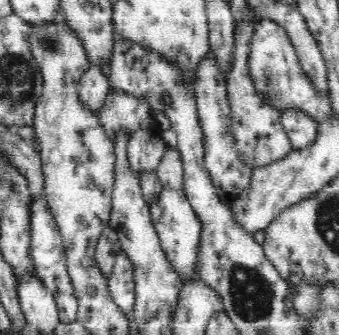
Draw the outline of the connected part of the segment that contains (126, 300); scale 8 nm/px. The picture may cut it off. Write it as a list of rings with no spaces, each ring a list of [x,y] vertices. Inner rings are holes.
[[[120,250],[113,266],[113,272],[108,278],[109,293],[118,308],[129,315],[135,304],[134,274],[135,265],[131,263],[128,255]]]

